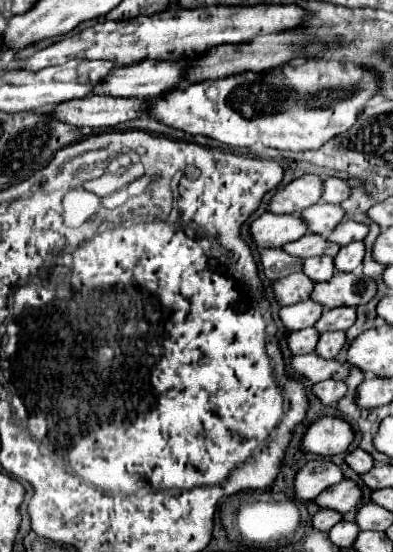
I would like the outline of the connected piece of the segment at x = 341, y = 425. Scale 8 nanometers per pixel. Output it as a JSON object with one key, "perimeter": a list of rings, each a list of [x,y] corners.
{"perimeter":[[[323,417],[309,425],[301,439],[301,451],[315,453],[321,457],[331,457],[345,453],[353,441],[351,425],[339,417]]]}

